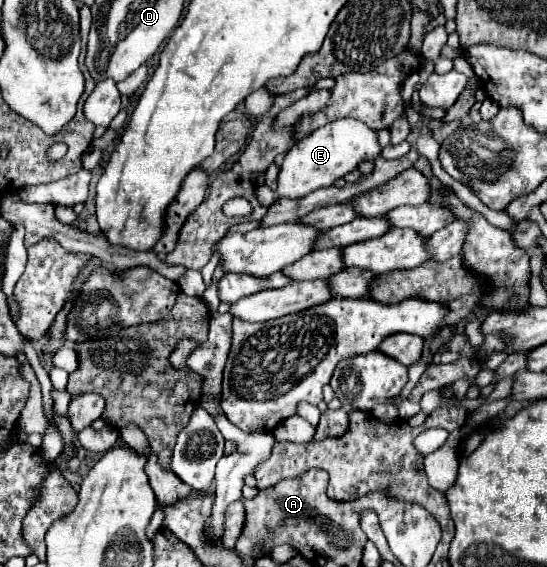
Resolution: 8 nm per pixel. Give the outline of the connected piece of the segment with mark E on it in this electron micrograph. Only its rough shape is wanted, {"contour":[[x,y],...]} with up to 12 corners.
{"contour":[[336,119],[284,157],[265,207],[334,185],[376,159],[376,131]]}

